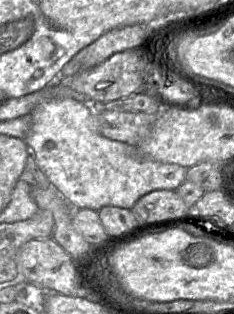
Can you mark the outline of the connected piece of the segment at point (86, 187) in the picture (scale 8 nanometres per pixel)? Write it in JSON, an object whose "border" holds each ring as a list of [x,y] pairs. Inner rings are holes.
{"border":[[[58,99],[43,102],[30,113],[31,127],[24,141],[37,165],[73,209],[88,208],[99,211],[104,206],[132,209],[147,193],[179,188],[186,180],[188,168],[147,158],[140,153],[137,146],[102,136],[97,132],[97,109],[91,103]]]}

